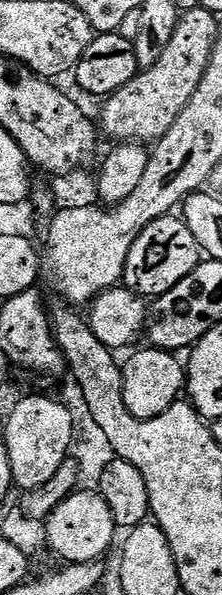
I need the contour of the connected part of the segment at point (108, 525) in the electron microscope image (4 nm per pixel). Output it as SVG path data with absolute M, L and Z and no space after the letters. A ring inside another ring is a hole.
M77 489L72 492L46 521L48 527L48 543L58 558L69 563L94 563L103 560L104 554L112 547L118 528L110 513L110 505L100 496L99 490L84 491Z

